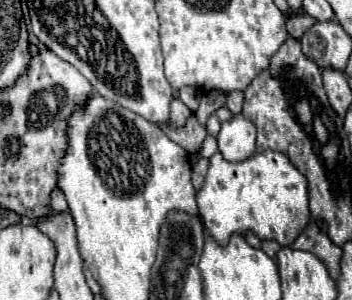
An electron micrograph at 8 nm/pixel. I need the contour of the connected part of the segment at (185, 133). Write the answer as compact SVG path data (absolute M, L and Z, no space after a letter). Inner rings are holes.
M195 115L187 121L185 127L181 127L181 129L165 129L165 133L167 133L167 137L171 137L171 141L179 143L179 145L185 147L189 153L201 149L203 141L205 141L205 137L207 137L205 127L197 121Z

